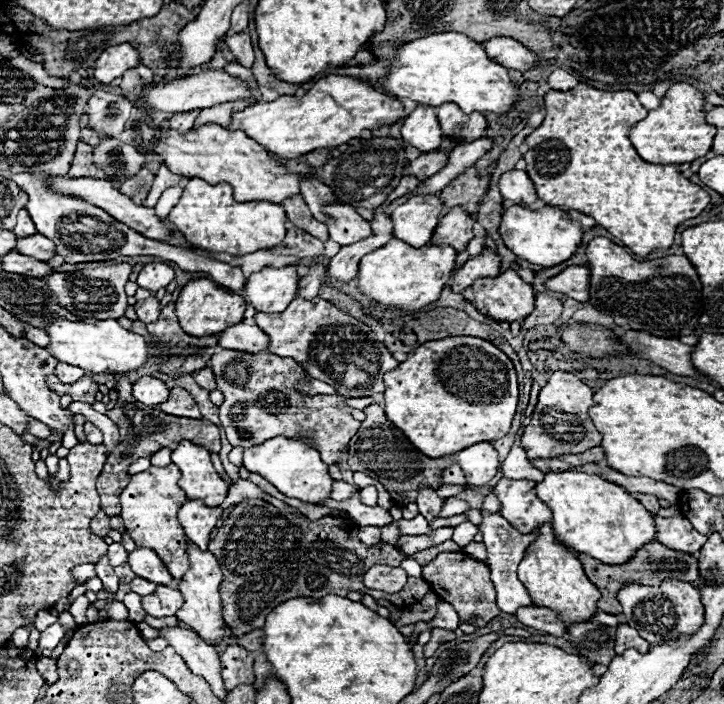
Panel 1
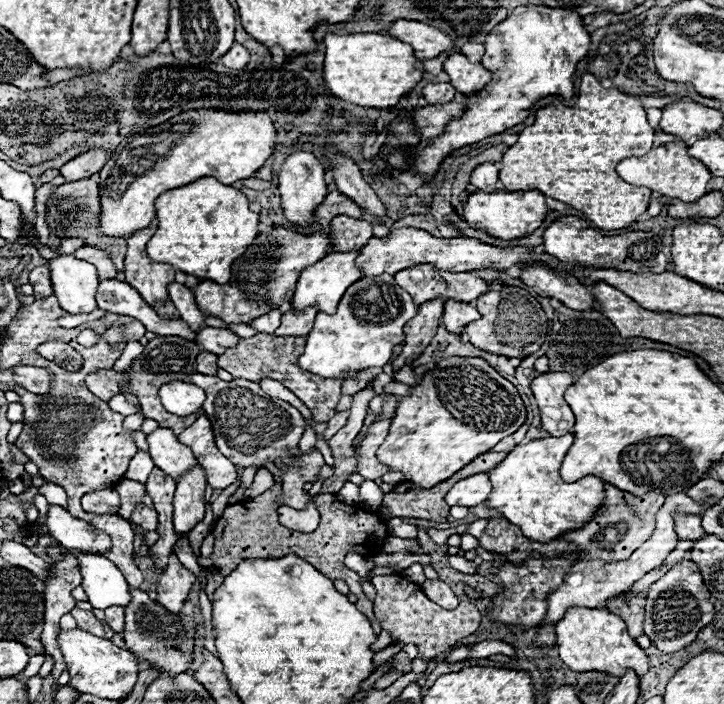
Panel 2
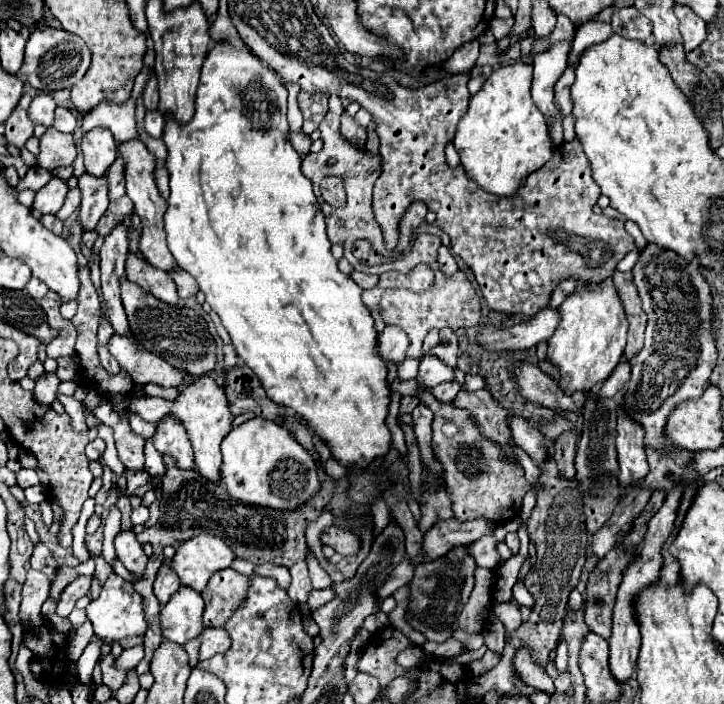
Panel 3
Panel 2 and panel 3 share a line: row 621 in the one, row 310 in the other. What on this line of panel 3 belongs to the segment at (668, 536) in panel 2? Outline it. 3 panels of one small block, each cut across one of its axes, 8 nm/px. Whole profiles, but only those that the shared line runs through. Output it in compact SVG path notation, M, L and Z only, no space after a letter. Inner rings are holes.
M546 308L542 314L536 314L528 322L522 322L512 328L484 328L478 336L478 342L488 350L526 350L540 342L550 340L554 330L560 324L560 310Z

